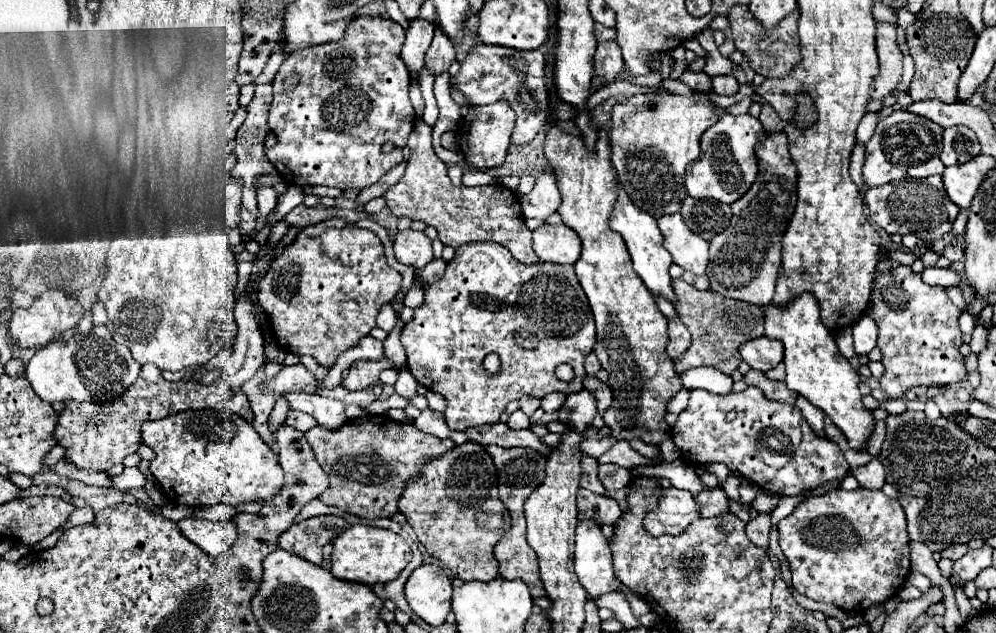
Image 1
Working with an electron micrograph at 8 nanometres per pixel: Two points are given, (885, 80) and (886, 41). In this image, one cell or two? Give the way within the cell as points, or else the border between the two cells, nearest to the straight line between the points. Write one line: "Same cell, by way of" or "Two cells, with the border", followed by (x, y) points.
Same cell, by way of (890, 61)

